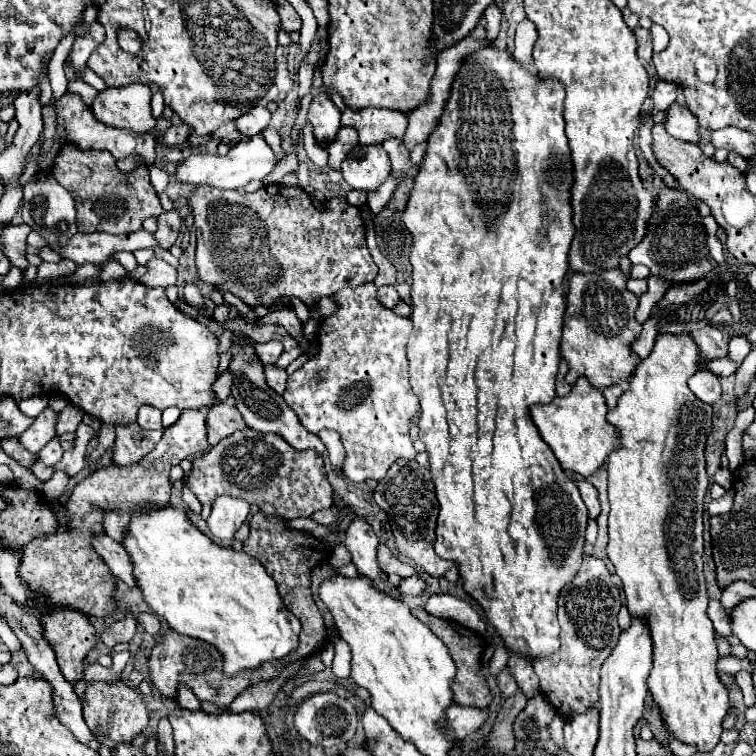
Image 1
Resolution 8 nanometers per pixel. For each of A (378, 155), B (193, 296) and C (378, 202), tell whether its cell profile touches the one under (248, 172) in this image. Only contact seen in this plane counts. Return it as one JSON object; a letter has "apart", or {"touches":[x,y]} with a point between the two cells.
{"A":"apart","B":"apart","C":"apart"}

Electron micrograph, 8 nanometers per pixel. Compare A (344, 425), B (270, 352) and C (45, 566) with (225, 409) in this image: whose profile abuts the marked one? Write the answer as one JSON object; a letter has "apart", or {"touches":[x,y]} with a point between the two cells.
{"A":"apart","B":"apart","C":{"touches":[206,429]}}

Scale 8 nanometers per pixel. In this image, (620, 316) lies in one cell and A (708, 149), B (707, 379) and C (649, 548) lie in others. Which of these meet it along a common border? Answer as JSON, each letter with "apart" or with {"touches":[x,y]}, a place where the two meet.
{"A":"apart","B":"apart","C":{"touches":[633,372]}}

